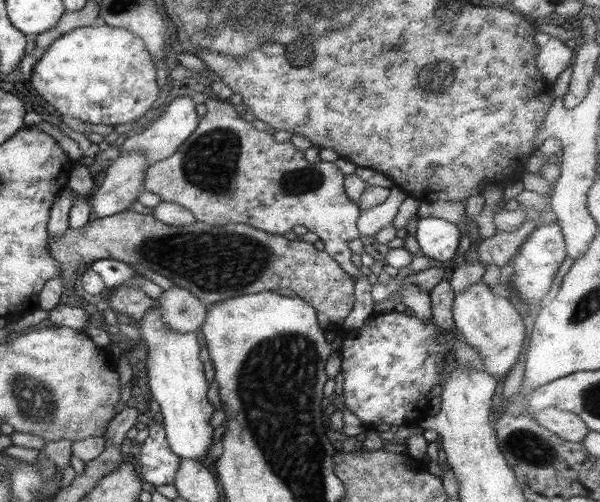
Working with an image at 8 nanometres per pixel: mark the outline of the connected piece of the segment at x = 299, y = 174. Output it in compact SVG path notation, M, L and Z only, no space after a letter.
M207 96L207 114L201 118L196 130L165 159L151 164L145 171L144 187L159 195L162 202L173 202L185 207L197 222L226 227L229 224L251 225L261 231L283 235L295 227L305 225L324 243L328 253L349 275L358 277L360 270L351 262L353 252L349 243L361 237L357 222L362 212L358 205L346 194L346 175L337 168L335 162L317 161L315 165L296 148L291 140L276 142L273 132L259 131L252 122L243 120L235 108L219 98Z

